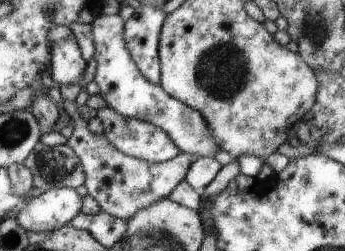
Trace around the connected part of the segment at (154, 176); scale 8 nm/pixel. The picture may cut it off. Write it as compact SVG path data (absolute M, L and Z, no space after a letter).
M66 102L65 112L74 124L67 145L72 147L82 165L85 174L83 185L86 186L87 194L98 202L102 211L116 218L129 221L140 209L168 197L180 181L185 179L190 162L196 160L191 154L182 152L178 153L176 158L161 163L128 156L115 149L104 135L94 134L88 129L88 120L80 117L77 104L78 102Z

